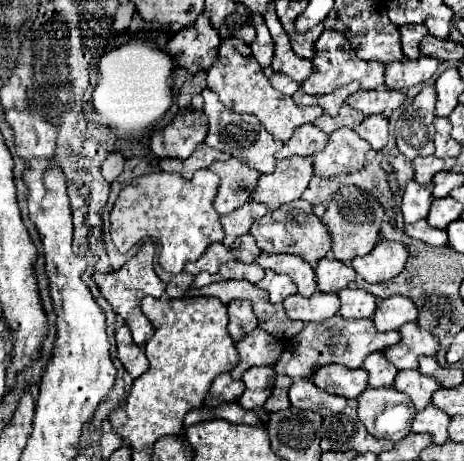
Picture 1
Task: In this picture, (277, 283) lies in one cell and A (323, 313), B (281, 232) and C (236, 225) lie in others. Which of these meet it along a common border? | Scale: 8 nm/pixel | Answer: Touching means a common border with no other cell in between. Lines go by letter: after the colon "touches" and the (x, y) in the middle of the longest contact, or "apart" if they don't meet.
A: touches (288, 296)
B: apart
C: apart

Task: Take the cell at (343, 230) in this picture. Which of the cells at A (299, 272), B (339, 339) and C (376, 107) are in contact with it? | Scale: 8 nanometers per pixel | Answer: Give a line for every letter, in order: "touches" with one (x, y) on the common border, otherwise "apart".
A: apart
B: apart
C: apart

